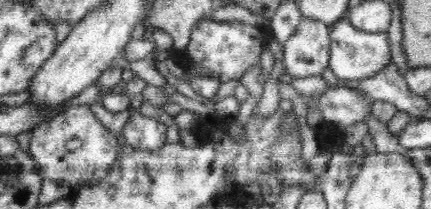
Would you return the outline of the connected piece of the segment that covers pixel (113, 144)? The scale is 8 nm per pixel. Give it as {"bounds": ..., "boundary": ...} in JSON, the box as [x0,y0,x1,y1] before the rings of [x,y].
{"bounds":[29,105,119,188],"boundary":[[[89,105],[70,106],[54,118],[39,123],[33,128],[29,151],[36,159],[36,166],[43,180],[66,181],[74,188],[80,188],[103,179],[116,160],[119,151],[119,139],[105,128],[90,109]]]}

